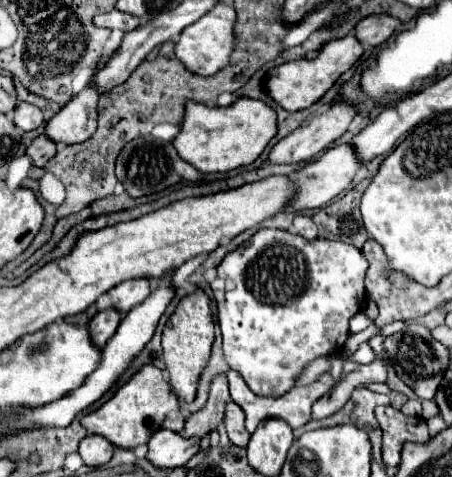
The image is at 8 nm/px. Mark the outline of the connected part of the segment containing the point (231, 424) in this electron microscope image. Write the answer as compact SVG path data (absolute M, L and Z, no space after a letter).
M235 402L227 404L227 410L225 410L225 428L227 428L229 440L235 446L239 446L239 448L247 446L249 432L247 432L245 422L243 422L243 410L239 410L239 406Z

